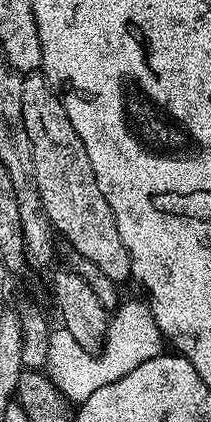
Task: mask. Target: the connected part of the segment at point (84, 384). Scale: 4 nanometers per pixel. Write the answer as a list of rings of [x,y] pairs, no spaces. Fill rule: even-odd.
[[[120,301],[117,309],[110,315],[107,323],[107,335],[103,341],[103,348],[98,354],[85,352],[73,336],[62,328],[52,329],[49,334],[45,373],[58,390],[69,399],[72,404],[89,400],[97,388],[105,388],[105,384],[113,384],[113,380],[121,380],[137,364],[145,364],[145,360],[153,360],[158,354],[164,353],[165,339],[157,328],[155,317],[150,305],[146,301]]]

